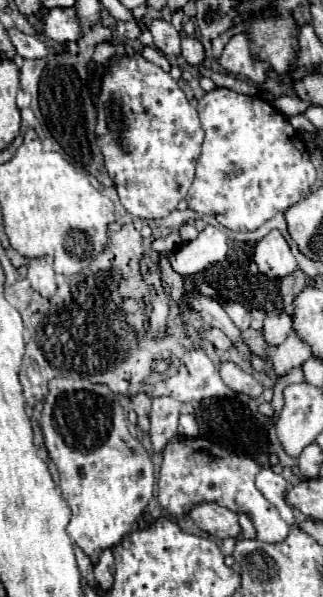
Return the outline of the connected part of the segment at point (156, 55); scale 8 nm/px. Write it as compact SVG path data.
M144 47L142 55L144 55L146 59L150 59L150 61L158 63L164 71L170 71L170 63L166 61L166 57L162 57L162 55L160 55L160 51L158 51L158 49L154 49L154 47Z

